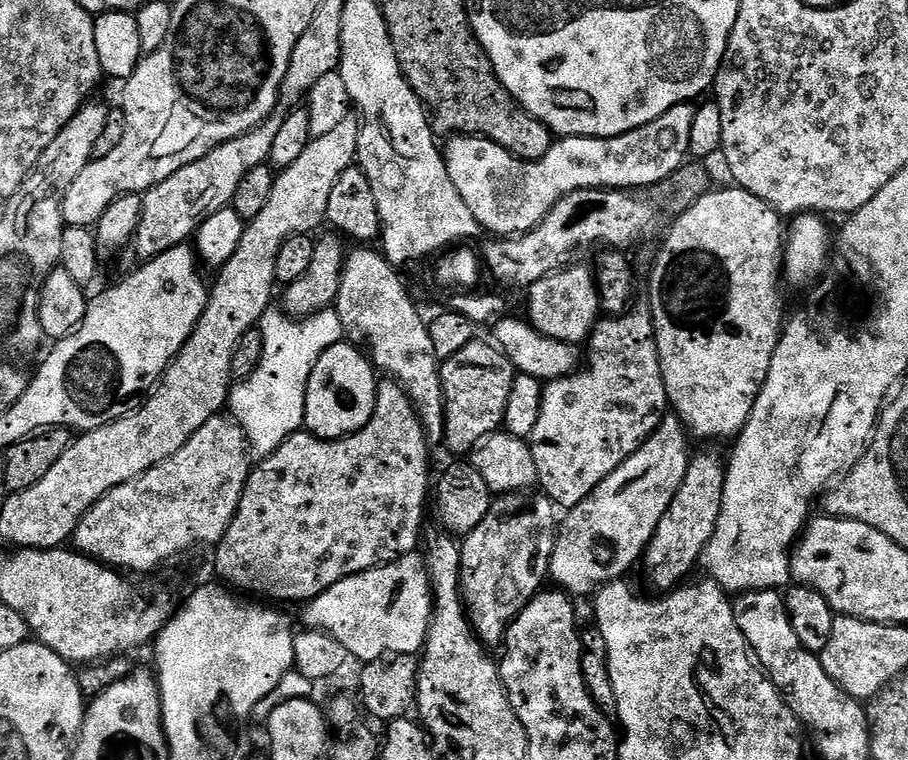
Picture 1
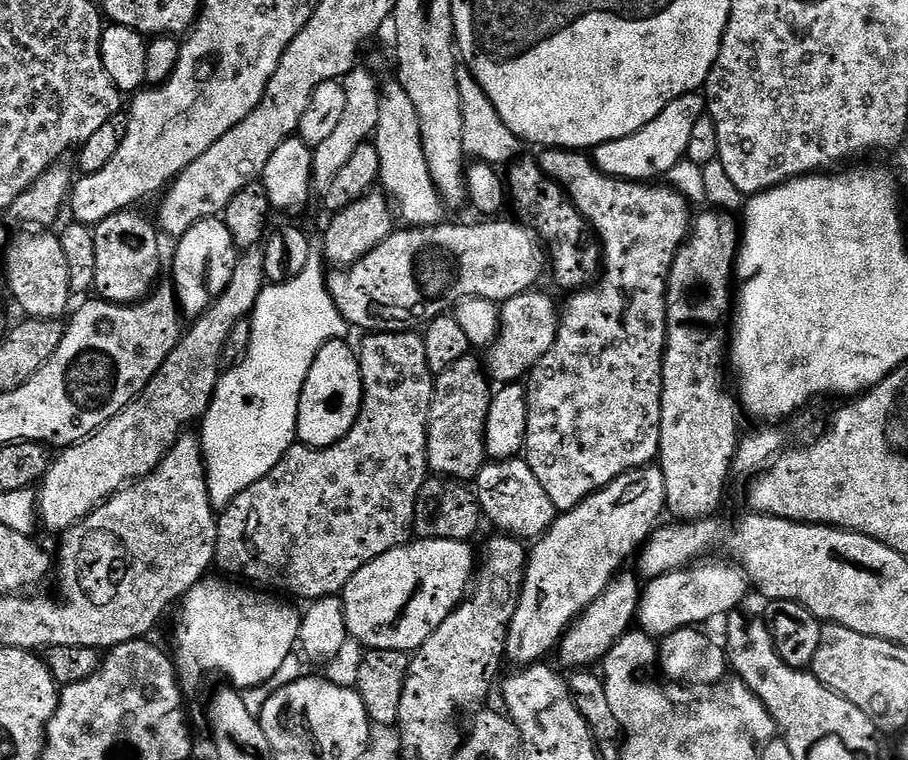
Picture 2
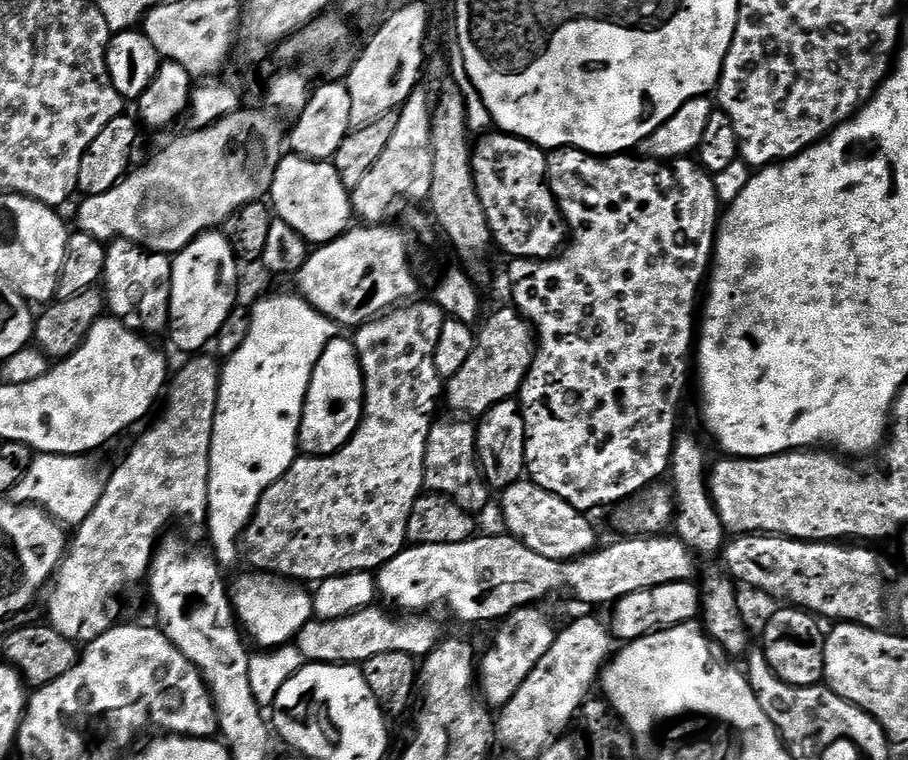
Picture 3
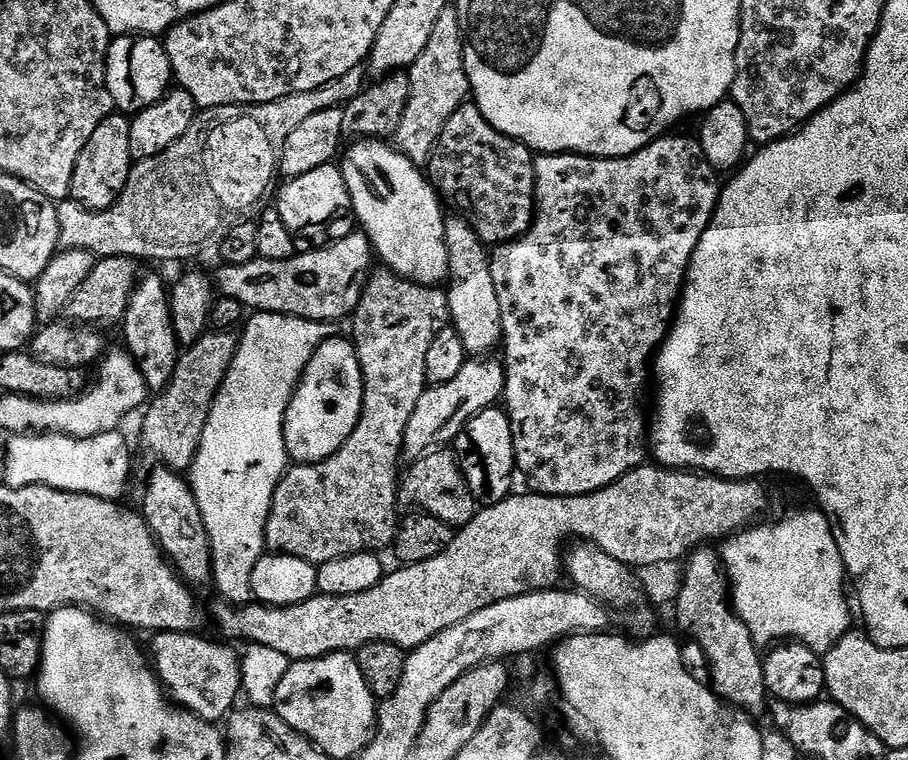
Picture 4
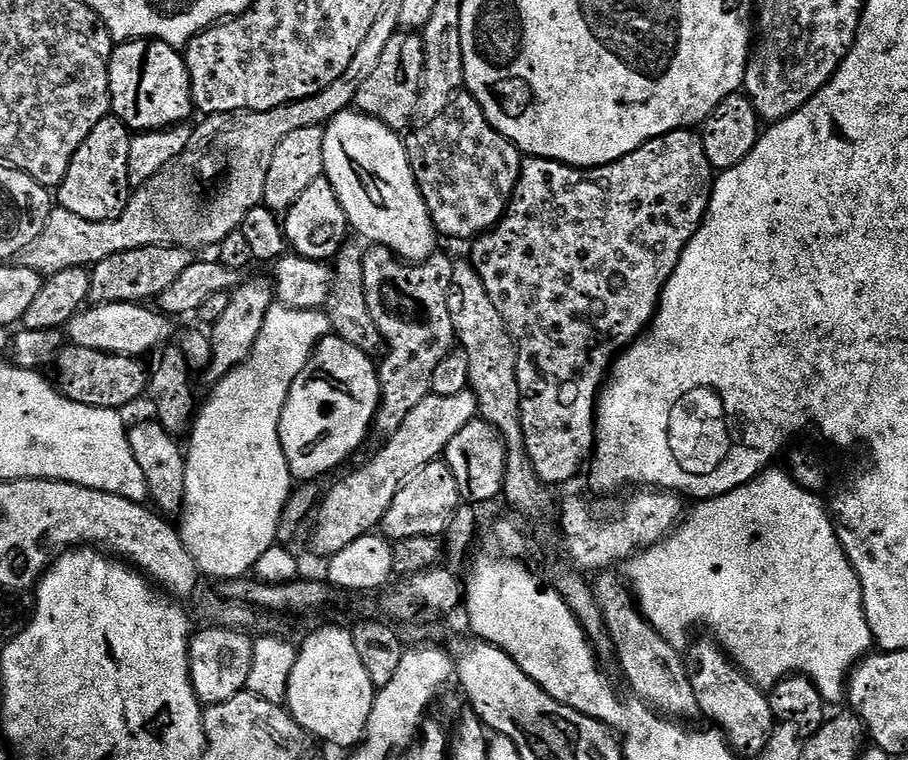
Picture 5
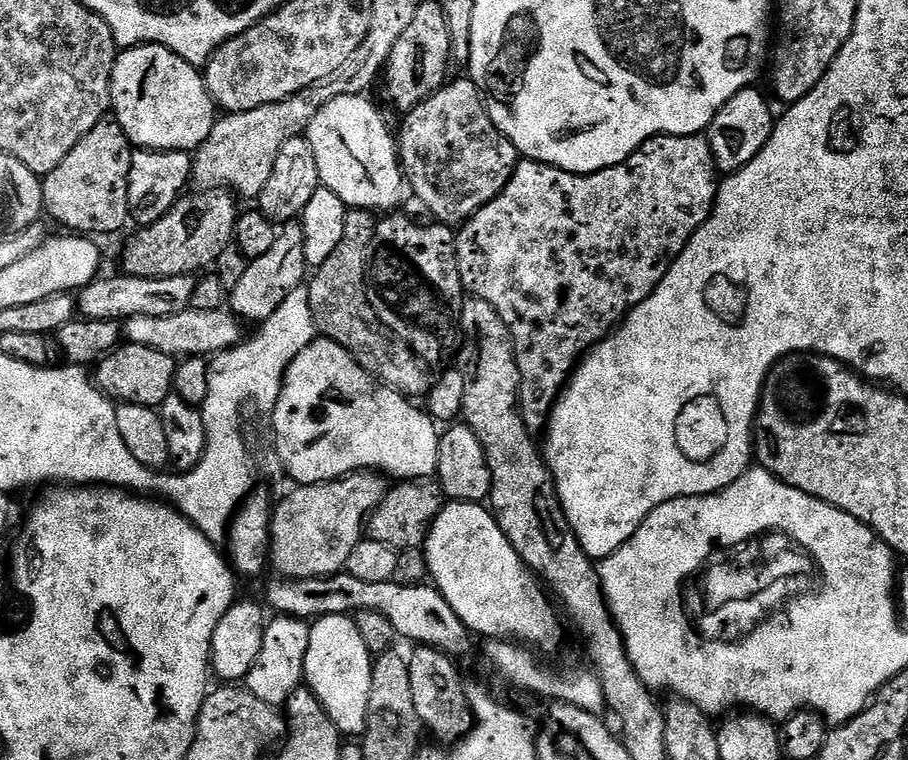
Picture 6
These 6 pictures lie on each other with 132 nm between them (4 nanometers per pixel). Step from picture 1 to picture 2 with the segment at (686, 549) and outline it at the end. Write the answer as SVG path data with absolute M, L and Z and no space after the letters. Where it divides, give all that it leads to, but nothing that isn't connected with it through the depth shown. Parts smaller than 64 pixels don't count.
M617 575L608 588L602 590L600 596L594 598L588 608L585 608L568 625L567 631L558 643L560 660L568 667L568 670L587 669L589 666L599 665L603 661L614 642L626 635L633 627L640 610L641 593L641 582L639 583L632 576Z

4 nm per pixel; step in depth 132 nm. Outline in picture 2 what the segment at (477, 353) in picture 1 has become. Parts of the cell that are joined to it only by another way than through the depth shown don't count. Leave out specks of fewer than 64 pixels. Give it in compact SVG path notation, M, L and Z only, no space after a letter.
M469 354L458 358L450 370L439 373L435 377L436 395L430 406L428 415L428 466L435 475L450 476L454 480L465 482L475 481L479 472L486 463L484 439L486 438L486 420L490 414L490 402L492 401L493 389L488 388L490 380L482 371L482 364Z

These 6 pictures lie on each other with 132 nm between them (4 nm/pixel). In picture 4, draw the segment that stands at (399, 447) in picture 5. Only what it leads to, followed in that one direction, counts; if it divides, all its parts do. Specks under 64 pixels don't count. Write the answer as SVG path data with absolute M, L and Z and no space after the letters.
M480 358L469 359L462 370L458 370L455 378L450 378L450 382L434 384L424 389L422 398L418 398L418 406L414 406L414 414L410 414L410 422L406 425L403 455L405 461L419 460L427 452L451 445L468 425L470 418L493 407L503 397L504 365L499 359L491 360L485 362Z

